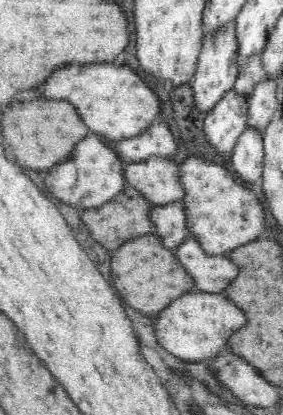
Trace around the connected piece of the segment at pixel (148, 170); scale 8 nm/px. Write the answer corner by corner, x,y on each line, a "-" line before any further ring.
149,157
123,165
121,176
127,186
141,193
151,205
178,203
182,188
177,184
177,166
170,158

